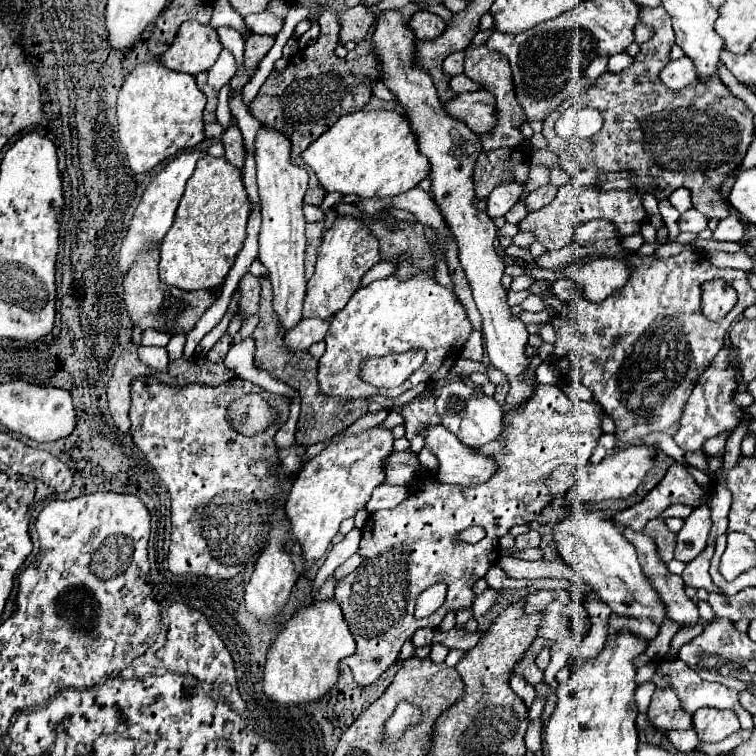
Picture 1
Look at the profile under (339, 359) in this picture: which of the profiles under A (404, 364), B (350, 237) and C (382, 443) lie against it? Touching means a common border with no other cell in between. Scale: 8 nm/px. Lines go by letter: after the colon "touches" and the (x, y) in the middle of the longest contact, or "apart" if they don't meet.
A: touches (387, 355)
B: touches (345, 303)
C: apart

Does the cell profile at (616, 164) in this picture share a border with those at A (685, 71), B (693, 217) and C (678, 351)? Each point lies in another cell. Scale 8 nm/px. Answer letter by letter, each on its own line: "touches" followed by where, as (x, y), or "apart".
A: touches (667, 85)
B: touches (700, 211)
C: touches (600, 219)

